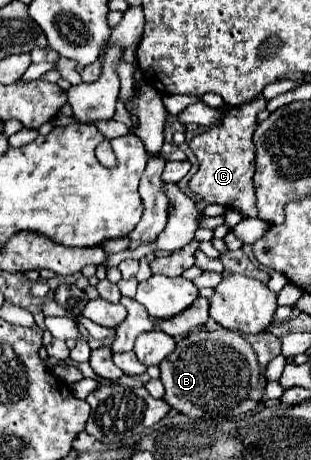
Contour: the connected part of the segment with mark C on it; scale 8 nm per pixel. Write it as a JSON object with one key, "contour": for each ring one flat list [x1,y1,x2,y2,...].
{"contour":[[259,95,255,103,243,103,231,107,223,121,199,135,189,143,193,155,199,161,199,171,191,177,189,187,193,193,203,197,207,203,219,203,229,209,237,209,247,217,257,217,255,191,253,191,253,173,255,173,255,149,253,149,253,131,257,127,255,117,267,107,267,99]]}

